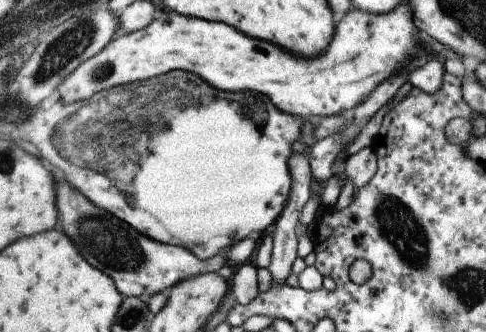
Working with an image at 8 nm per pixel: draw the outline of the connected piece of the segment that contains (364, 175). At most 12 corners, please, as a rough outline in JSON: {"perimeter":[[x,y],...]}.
{"perimeter":[[371,147],[347,157],[351,199],[373,179],[377,157]]}

